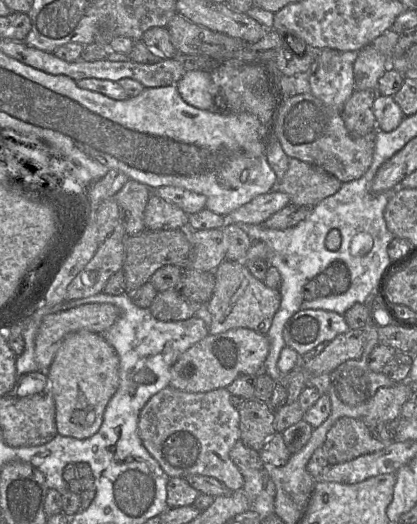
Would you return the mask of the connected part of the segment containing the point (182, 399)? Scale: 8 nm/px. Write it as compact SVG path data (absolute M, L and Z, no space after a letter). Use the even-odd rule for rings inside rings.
M171 386L152 396L140 412L139 436L144 447L171 478L185 478L189 475L205 475L223 482L232 492L243 489L244 477L230 458L230 451L240 439L240 410L230 400L227 388L210 392L188 393Z

